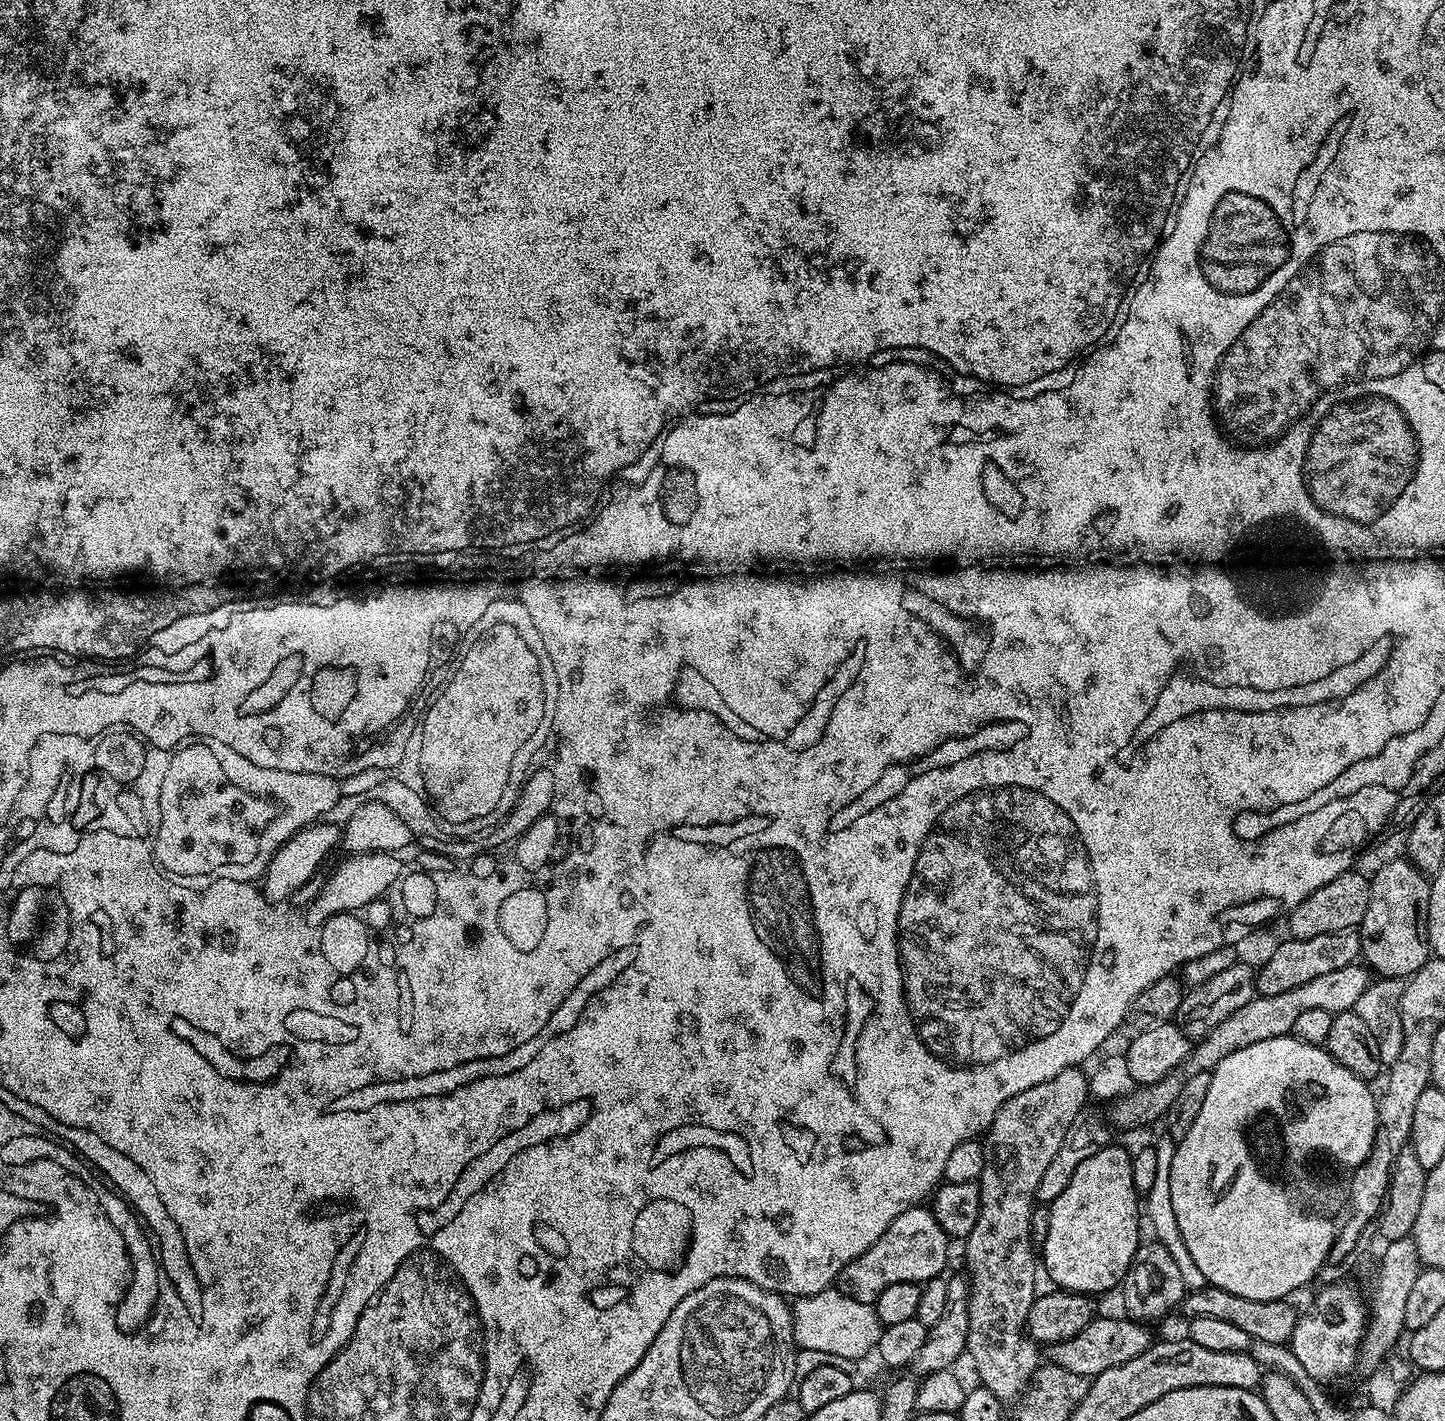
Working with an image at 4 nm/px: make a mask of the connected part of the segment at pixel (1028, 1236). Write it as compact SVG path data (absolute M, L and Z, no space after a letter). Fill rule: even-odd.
M1077 1066L1062 1070L1062 1074L1054 1074L1054 1078L1046 1082L1038 1082L1038 1086L1030 1086L1030 1090L1014 1094L1014 1098L1000 1107L994 1122L982 1136L986 1154L986 1166L978 1181L982 1206L978 1212L978 1222L974 1222L974 1230L970 1230L963 1241L964 1260L968 1263L966 1276L970 1281L970 1330L966 1352L969 1357L972 1355L972 1364L980 1379L977 1381L1002 1402L1019 1401L1031 1384L1033 1374L1042 1364L1041 1349L1033 1343L1026 1331L1030 1306L1038 1295L1038 1252L1032 1242L1032 1209L1038 1204L1036 1191L1038 1182L1042 1182L1042 1174L1050 1166L1054 1154L1058 1154L1062 1138L1066 1138L1066 1130L1070 1130L1070 1122L1074 1122L1074 1118L1078 1118L1080 1111L1089 1103L1088 1082L1089 1073Z

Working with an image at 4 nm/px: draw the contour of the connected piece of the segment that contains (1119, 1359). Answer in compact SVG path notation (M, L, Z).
M1101 1315L1092 1320L1082 1334L1074 1334L1066 1342L1047 1345L1046 1356L1049 1361L1066 1370L1070 1374L1094 1377L1102 1374L1102 1370L1110 1370L1110 1366L1122 1366L1122 1362L1130 1362L1130 1358L1138 1358L1154 1342L1154 1336L1147 1332L1143 1323L1131 1318L1115 1320L1112 1316Z

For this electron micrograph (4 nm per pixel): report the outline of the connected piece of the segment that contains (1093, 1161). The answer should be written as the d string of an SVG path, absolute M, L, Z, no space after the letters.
M1113 1142L1107 1148L1098 1150L1098 1154L1086 1158L1086 1162L1074 1170L1074 1178L1070 1178L1066 1190L1062 1190L1062 1194L1058 1194L1056 1201L1050 1205L1050 1231L1046 1233L1046 1242L1042 1245L1042 1268L1048 1271L1057 1289L1085 1294L1119 1289L1130 1270L1134 1254L1141 1246L1142 1200L1134 1186L1133 1153L1119 1148L1118 1144Z

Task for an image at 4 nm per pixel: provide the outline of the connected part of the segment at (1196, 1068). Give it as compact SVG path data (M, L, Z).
M1357 962L1350 966L1342 966L1342 970L1333 970L1331 974L1322 974L1302 986L1294 986L1294 990L1286 990L1286 994L1255 995L1246 1006L1236 1010L1222 1022L1218 1022L1209 1033L1206 1033L1204 1038L1189 1051L1188 1059L1184 1061L1182 1067L1175 1068L1156 1084L1136 1086L1132 1092L1112 1100L1110 1104L1112 1109L1107 1109L1106 1112L1111 1127L1116 1130L1140 1128L1143 1124L1154 1123L1155 1120L1163 1121L1167 1117L1170 1106L1174 1106L1189 1076L1199 1072L1211 1072L1218 1062L1222 1062L1222 1058L1226 1058L1226 1054L1234 1054L1234 1050L1254 1046L1254 1042L1266 1042L1266 1038L1289 1035L1294 1022L1298 1022L1298 1017L1305 1010L1326 1010L1333 1014L1353 1011L1358 998L1366 994L1369 983L1369 969L1363 963Z

